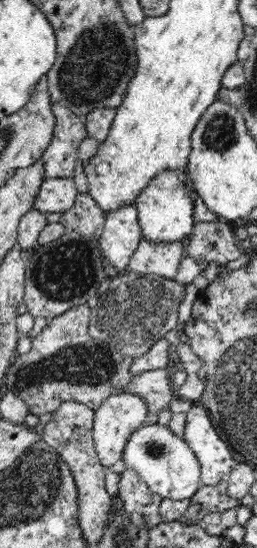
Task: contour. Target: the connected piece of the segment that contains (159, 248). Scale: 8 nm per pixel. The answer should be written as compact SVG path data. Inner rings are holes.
M141 238L128 266L133 272L173 279L185 256L185 241L151 242Z

